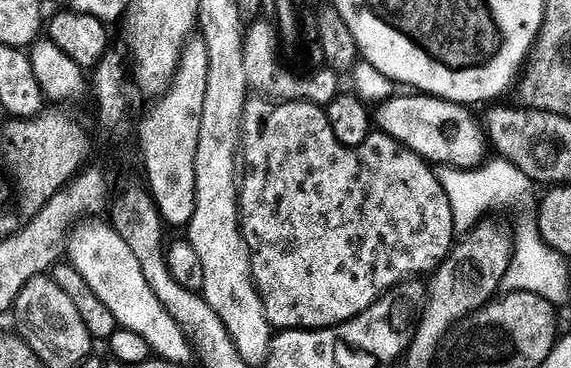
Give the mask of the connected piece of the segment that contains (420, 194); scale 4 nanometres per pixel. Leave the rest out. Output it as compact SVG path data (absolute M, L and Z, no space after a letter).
M262 97L250 98L246 102L241 118L239 163L243 168L243 178L239 183L241 231L245 234L251 257L253 281L265 306L270 328L295 331L335 327L339 323L345 323L348 319L353 319L357 315L362 315L367 309L371 309L371 305L375 305L390 291L436 271L454 248L451 201L443 189L440 174L434 170L429 160L416 155L410 147L404 147L398 139L384 133L369 135L367 141L363 141L363 145L358 147L343 146L335 137L335 133L331 133L331 125L325 116L324 106L308 102L274 102Z

